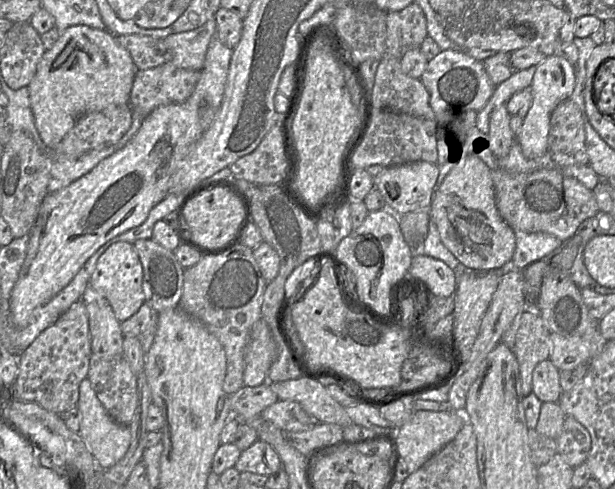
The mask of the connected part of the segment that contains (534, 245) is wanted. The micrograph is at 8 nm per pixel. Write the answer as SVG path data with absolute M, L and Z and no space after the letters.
M514 231L515 251L508 267L523 270L533 262L545 258L558 249L564 242L547 233L527 233Z

